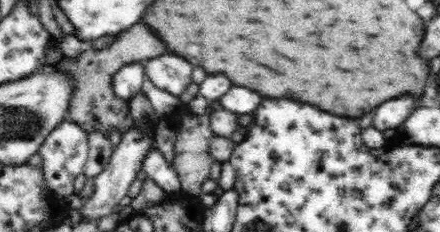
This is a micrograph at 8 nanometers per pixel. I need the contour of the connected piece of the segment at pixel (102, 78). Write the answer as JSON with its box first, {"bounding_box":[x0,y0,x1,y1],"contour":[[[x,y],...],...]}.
{"bounding_box":[65,25,165,133],"contour":[[[133,25],[129,29],[117,35],[115,41],[105,49],[84,50],[83,55],[77,61],[67,61],[65,71],[70,79],[75,79],[75,95],[70,97],[69,119],[75,121],[87,133],[101,131],[107,133],[111,127],[119,129],[121,133],[127,132],[134,120],[129,112],[128,102],[124,98],[117,97],[112,88],[114,75],[117,70],[130,63],[144,63],[150,58],[159,57],[165,53],[165,45],[157,41],[155,33],[149,33],[147,25]]]}

